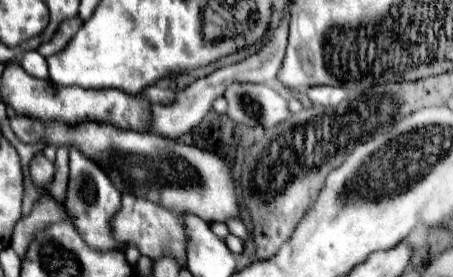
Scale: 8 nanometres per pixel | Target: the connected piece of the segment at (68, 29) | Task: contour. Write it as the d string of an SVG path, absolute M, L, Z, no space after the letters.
M74 16L72 20L64 20L64 24L60 24L60 28L56 30L56 36L52 36L52 40L50 40L48 44L42 44L42 46L38 48L38 52L40 52L44 58L60 52L60 50L76 36L76 32L80 30L80 26L82 26L82 18L80 18L80 16Z

